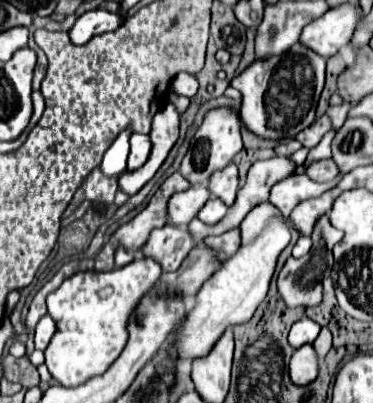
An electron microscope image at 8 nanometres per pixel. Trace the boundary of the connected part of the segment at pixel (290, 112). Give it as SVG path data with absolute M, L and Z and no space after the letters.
M303 42L293 44L285 54L281 56L269 56L255 60L251 66L247 66L239 76L231 80L231 86L237 88L243 94L241 104L241 122L257 136L263 138L293 138L303 128L307 128L315 120L315 108L317 100L321 96L325 84L325 58L307 48Z

